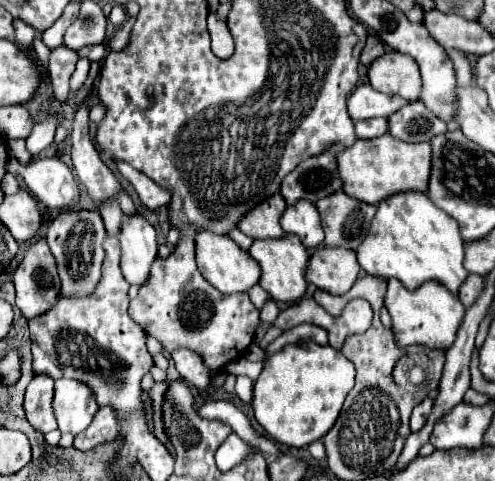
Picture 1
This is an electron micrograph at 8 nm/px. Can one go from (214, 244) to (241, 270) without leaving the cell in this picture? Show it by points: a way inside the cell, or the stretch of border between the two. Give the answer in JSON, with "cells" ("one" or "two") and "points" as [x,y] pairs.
{"cells":"one","points":[[240,271]]}

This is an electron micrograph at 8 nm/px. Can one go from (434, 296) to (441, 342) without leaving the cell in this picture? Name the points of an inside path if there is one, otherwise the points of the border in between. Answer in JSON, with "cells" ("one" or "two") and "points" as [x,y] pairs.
{"cells":"one","points":[[444,328]]}

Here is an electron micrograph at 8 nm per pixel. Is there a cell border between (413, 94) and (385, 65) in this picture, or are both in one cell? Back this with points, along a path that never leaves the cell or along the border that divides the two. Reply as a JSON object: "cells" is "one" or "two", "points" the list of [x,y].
{"cells":"one","points":[[402,75]]}

